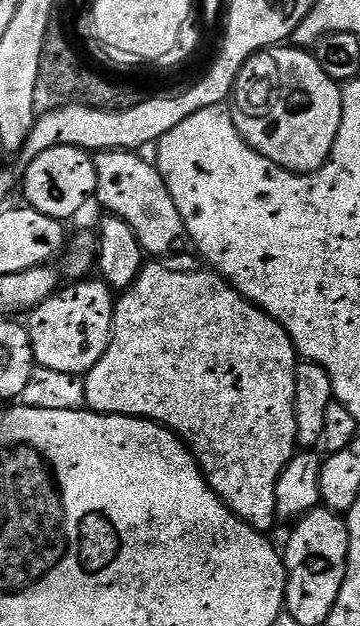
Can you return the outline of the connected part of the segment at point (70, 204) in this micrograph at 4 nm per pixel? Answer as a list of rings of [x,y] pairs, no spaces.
[[[57,146],[48,148],[48,152],[40,152],[36,160],[26,167],[26,179],[21,179],[20,190],[26,193],[25,201],[34,210],[44,212],[44,216],[52,216],[59,220],[67,220],[78,214],[86,206],[86,201],[93,199],[98,193],[96,168],[94,159],[87,151],[76,146]]]

